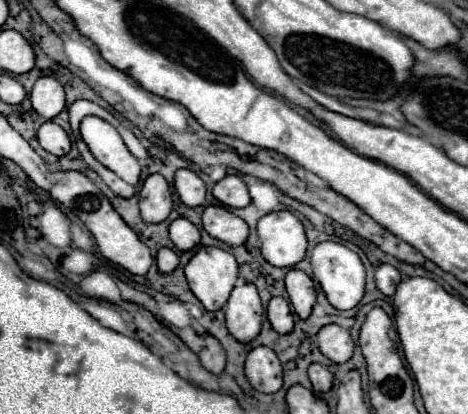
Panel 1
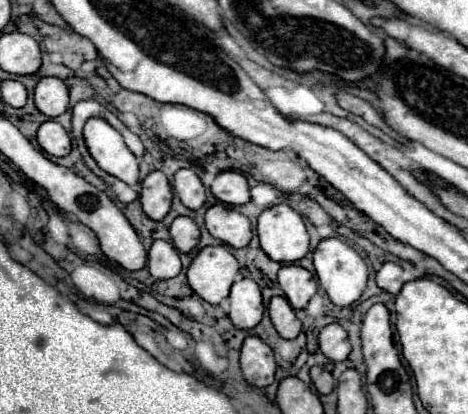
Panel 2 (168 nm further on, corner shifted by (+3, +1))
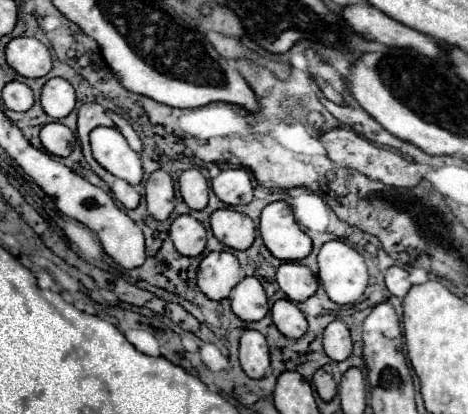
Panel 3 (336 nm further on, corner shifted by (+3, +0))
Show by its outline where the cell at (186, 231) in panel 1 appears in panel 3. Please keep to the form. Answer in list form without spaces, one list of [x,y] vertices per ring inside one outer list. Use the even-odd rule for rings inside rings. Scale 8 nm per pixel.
[[[179,215],[169,229],[169,237],[175,249],[185,257],[197,257],[203,253],[205,235],[207,233],[203,225],[191,215]]]

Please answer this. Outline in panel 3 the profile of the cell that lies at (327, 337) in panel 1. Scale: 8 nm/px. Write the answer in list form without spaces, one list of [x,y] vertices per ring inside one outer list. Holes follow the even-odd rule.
[[[333,321],[323,333],[323,349],[333,361],[345,361],[351,355],[351,337],[343,321]]]

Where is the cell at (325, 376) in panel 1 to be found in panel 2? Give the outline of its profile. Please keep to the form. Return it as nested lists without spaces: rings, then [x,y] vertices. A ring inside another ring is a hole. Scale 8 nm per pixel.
[[[321,366],[311,368],[311,378],[313,378],[313,384],[315,384],[319,394],[329,394],[333,390],[333,386],[335,386],[335,380],[333,380],[331,372],[327,372]]]

